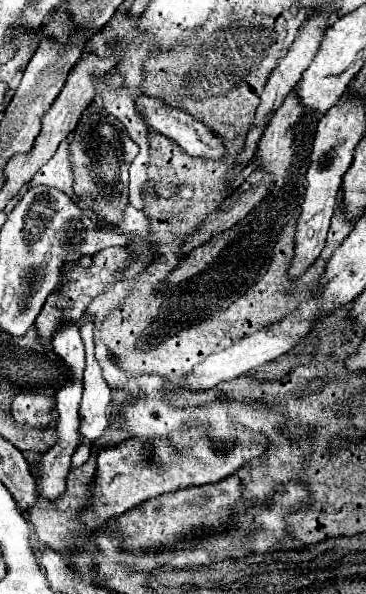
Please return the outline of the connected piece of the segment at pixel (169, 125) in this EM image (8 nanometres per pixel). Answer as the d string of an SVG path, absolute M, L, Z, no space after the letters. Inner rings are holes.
M141 96L141 98L137 98L137 110L147 118L147 124L151 128L155 128L159 134L175 140L189 156L197 156L201 160L217 160L217 162L221 162L227 156L227 148L225 148L223 138L217 136L203 120L191 116L187 110L175 108L159 96Z

